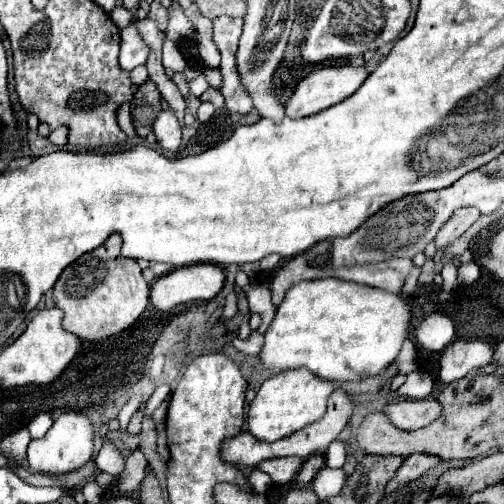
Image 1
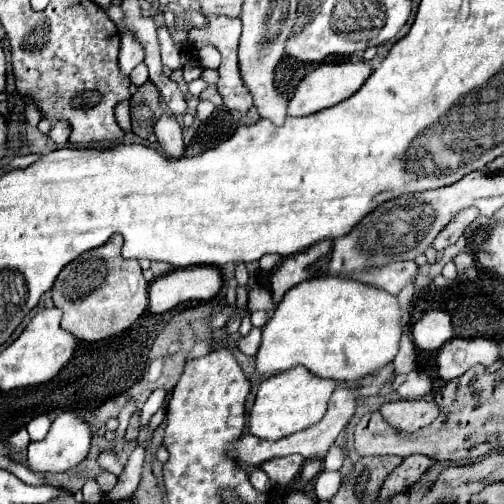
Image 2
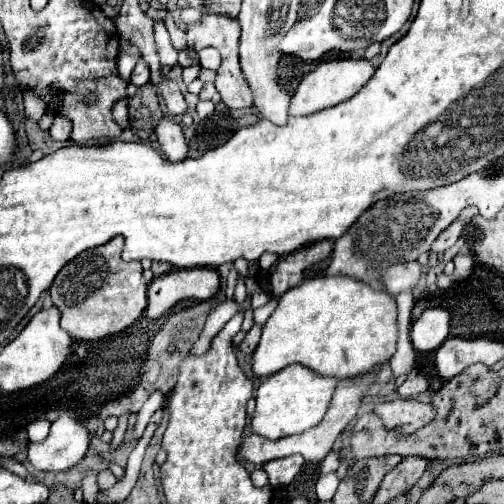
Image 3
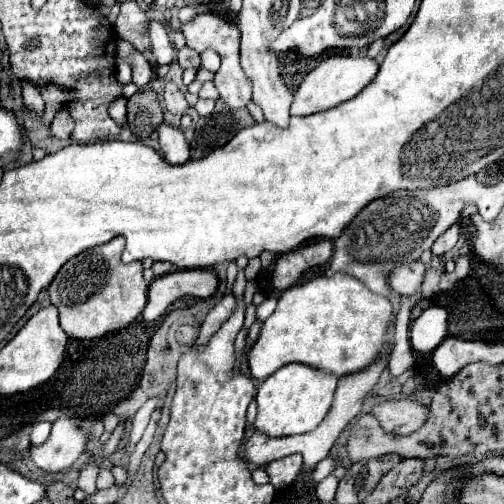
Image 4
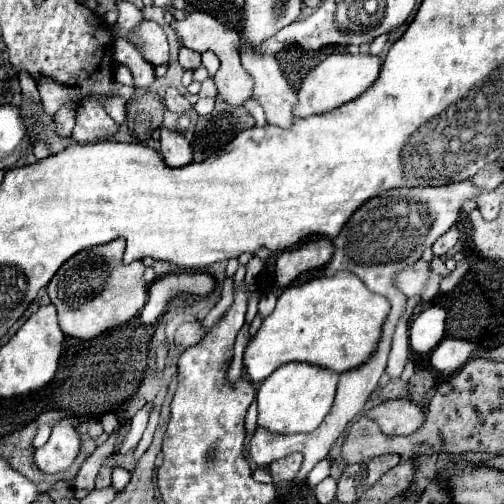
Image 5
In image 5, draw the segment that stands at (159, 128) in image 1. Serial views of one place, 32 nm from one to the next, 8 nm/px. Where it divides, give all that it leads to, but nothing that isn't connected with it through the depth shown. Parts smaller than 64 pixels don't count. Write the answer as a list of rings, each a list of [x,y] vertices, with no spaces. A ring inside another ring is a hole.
[[[164,126],[160,128],[160,150],[168,166],[180,168],[192,162],[192,148],[178,130],[168,130]]]

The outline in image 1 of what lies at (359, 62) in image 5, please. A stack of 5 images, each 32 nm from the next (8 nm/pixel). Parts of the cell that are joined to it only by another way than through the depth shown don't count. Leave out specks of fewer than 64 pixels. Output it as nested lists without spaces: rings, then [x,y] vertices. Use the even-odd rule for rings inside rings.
[[[324,66],[320,70],[314,70],[304,80],[300,80],[292,98],[286,102],[286,116],[288,118],[306,118],[306,116],[318,114],[318,112],[350,98],[362,86],[362,82],[366,78],[368,78],[368,70],[364,66],[360,66],[360,68],[356,68],[356,66]]]

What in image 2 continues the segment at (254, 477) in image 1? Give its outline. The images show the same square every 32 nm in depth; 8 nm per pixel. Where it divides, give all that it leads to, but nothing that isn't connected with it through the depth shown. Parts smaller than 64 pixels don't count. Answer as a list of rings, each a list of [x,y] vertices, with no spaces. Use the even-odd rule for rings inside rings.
[[[256,468],[256,470],[250,474],[250,482],[252,482],[252,486],[254,486],[256,490],[260,490],[260,492],[268,492],[268,488],[270,488],[270,478],[268,478],[268,474],[266,474],[264,470],[260,470],[260,468]]]

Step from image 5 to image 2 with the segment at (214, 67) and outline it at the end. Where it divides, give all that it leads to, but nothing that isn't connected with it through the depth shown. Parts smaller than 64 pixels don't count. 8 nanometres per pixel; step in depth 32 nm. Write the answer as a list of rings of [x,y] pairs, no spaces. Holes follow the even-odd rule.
[[[204,44],[198,50],[198,58],[200,58],[202,68],[218,68],[220,66],[220,52],[212,44]]]

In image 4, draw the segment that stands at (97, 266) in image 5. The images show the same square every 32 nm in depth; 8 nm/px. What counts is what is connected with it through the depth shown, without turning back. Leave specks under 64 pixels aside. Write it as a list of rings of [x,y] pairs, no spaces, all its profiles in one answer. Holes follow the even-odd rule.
[[[114,238],[108,244],[96,246],[92,250],[84,250],[82,254],[74,256],[74,260],[68,260],[60,272],[54,276],[48,294],[52,304],[58,308],[60,312],[60,326],[62,330],[70,336],[70,338],[78,338],[78,340],[96,340],[102,338],[108,332],[118,332],[122,328],[126,328],[130,322],[136,320],[136,316],[144,310],[146,306],[146,290],[148,290],[148,282],[142,278],[142,264],[140,262],[130,262],[124,264],[120,260],[124,250],[124,238]]]

